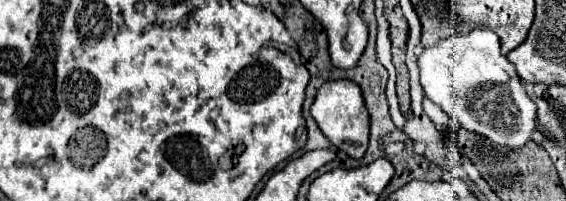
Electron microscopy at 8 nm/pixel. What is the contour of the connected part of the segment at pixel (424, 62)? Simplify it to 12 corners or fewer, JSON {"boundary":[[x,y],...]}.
{"boundary":[[495,32],[439,40],[417,64],[425,96],[511,148],[535,104]]}

